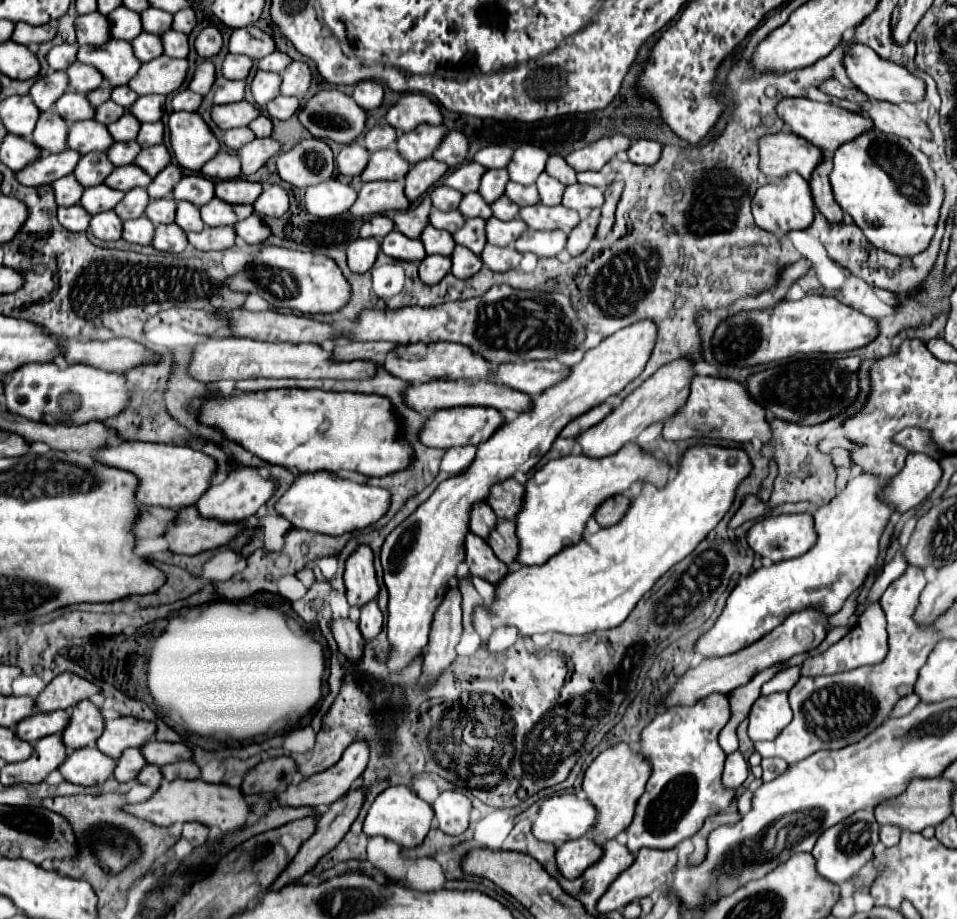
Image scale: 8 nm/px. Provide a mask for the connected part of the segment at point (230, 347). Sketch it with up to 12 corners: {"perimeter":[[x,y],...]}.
{"perimeter":[[211,336],[189,374],[369,380],[371,360],[339,362],[317,344]]}

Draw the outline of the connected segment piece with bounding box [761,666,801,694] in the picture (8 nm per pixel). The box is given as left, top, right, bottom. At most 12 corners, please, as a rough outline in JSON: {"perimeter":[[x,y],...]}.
{"perimeter":[[799,666],[781,670],[763,684],[761,694],[789,692],[801,678]]}

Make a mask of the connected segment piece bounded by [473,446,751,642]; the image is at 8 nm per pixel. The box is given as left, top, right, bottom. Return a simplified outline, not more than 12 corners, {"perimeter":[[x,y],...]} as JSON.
{"perimeter":[[693,446],[625,518],[477,608],[523,636],[619,626],[719,524],[743,450]]}

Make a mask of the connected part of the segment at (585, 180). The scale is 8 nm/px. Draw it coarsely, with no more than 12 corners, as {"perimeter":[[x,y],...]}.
{"perimeter":[[579,172],[577,180],[589,186],[607,186],[601,172]]}

